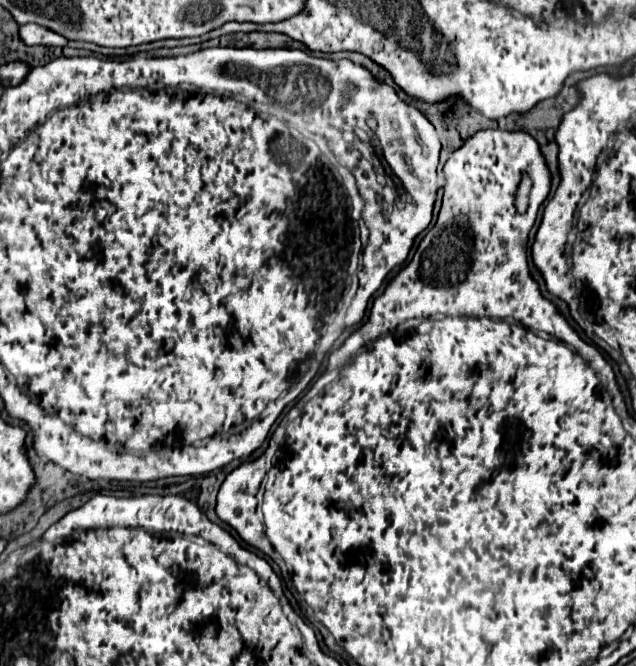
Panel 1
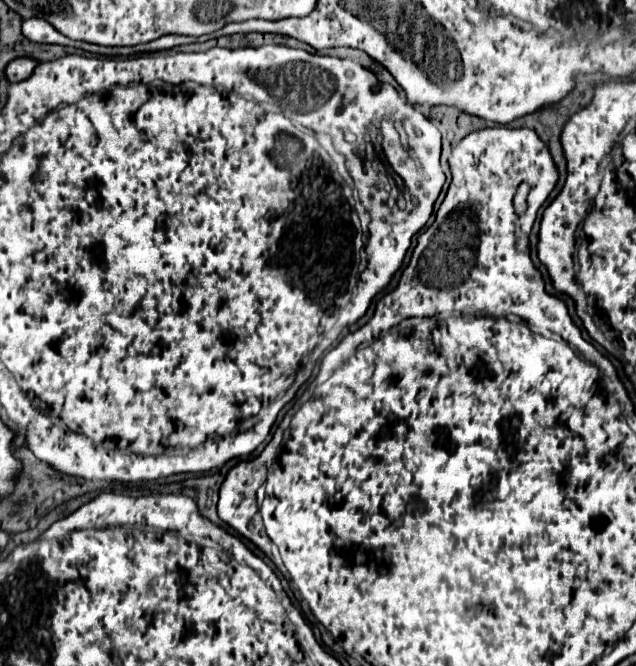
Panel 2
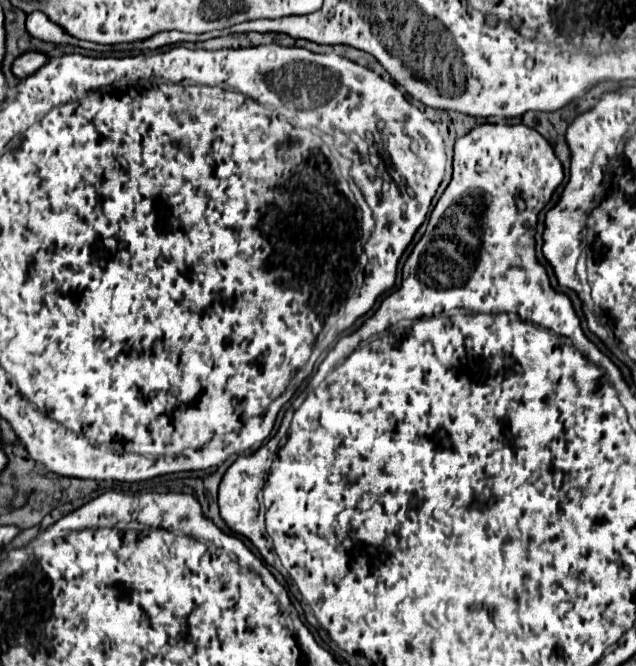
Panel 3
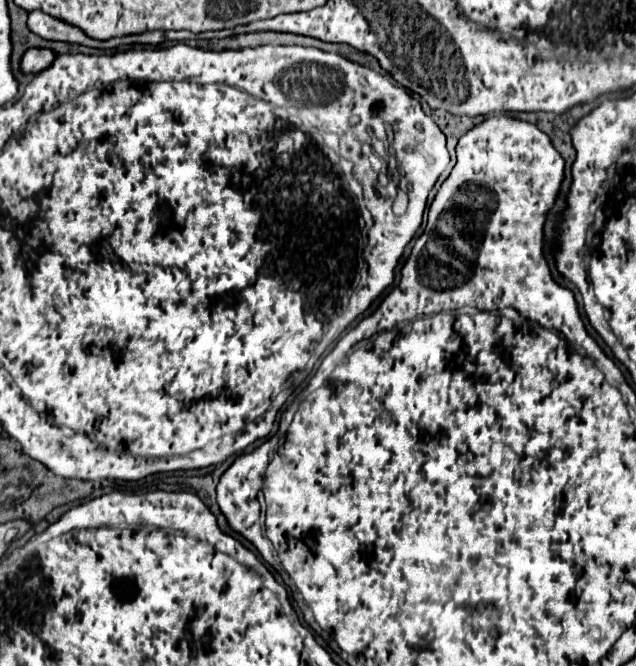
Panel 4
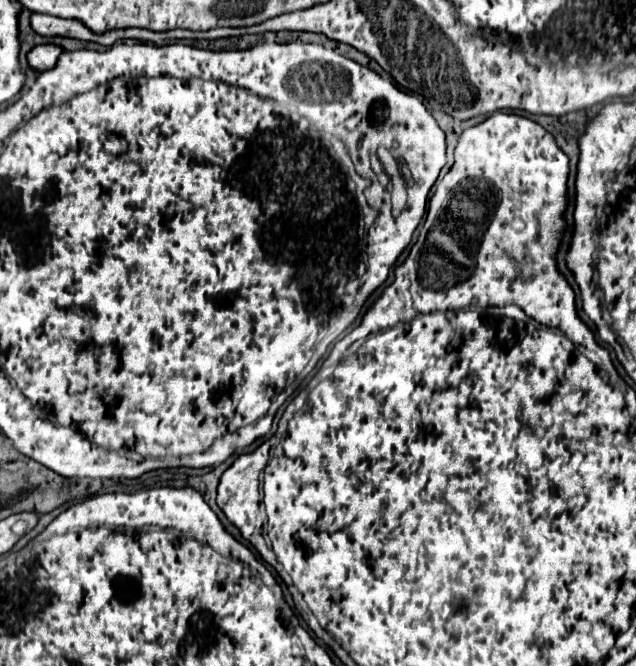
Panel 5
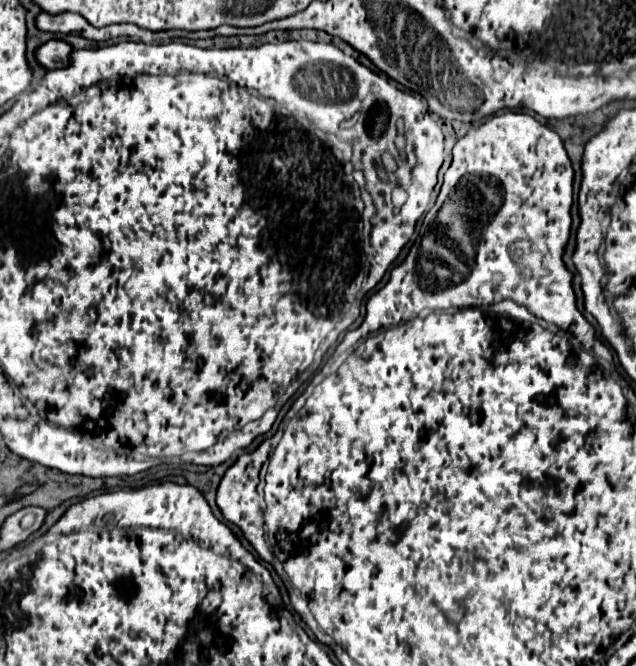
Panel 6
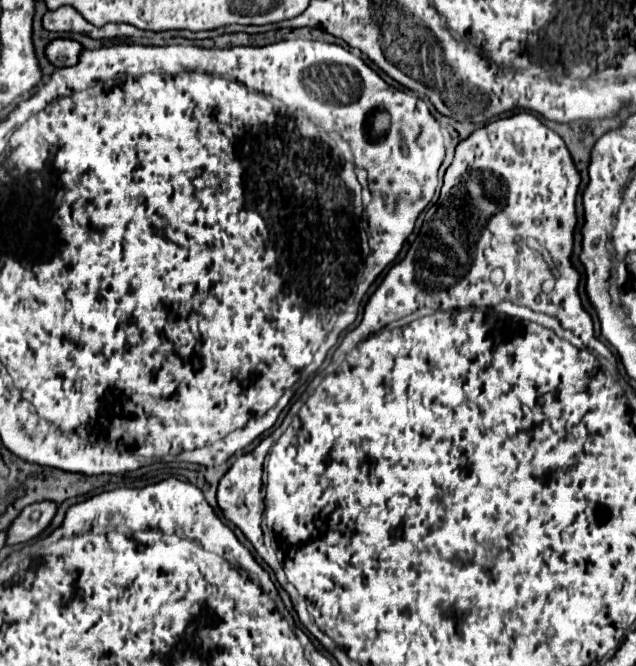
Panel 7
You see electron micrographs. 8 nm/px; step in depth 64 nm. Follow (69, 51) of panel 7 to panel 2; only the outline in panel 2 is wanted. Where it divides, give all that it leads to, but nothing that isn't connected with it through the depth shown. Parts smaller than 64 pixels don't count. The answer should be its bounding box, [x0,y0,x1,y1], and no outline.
[6,58,36,84]

